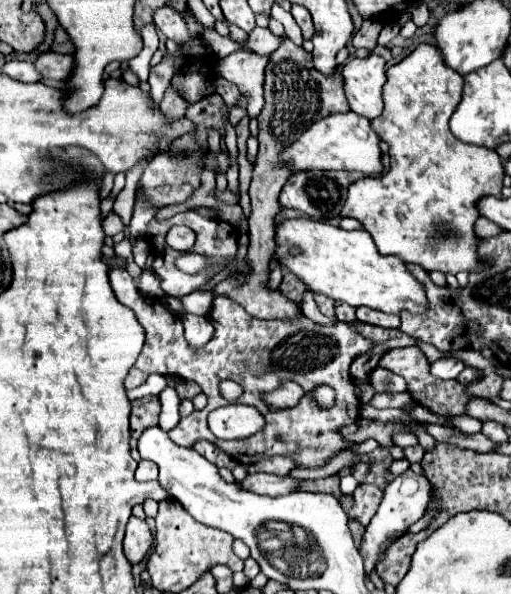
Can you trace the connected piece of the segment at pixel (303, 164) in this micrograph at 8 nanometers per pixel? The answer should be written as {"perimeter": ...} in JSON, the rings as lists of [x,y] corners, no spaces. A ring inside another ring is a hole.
{"perimeter":[[[353,112],[331,114],[313,124],[297,142],[283,150],[279,162],[281,166],[287,164],[291,168],[291,174],[303,170],[359,170],[367,176],[383,172],[379,136],[373,132],[367,118]]]}

